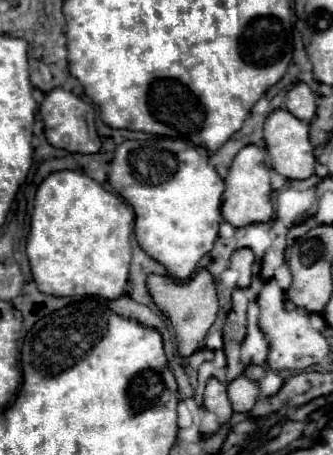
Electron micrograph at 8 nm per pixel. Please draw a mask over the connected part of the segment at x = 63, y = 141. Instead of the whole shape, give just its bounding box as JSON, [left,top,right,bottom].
[41,89,101,153]

